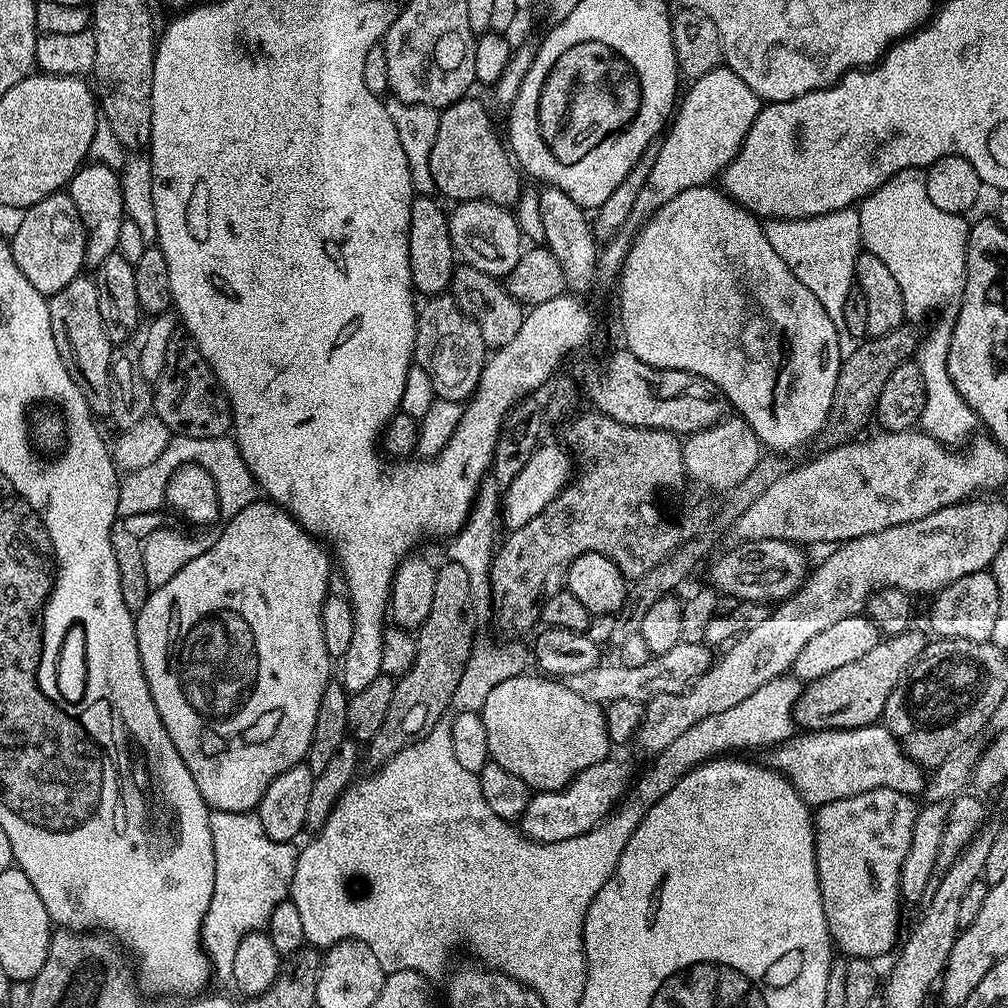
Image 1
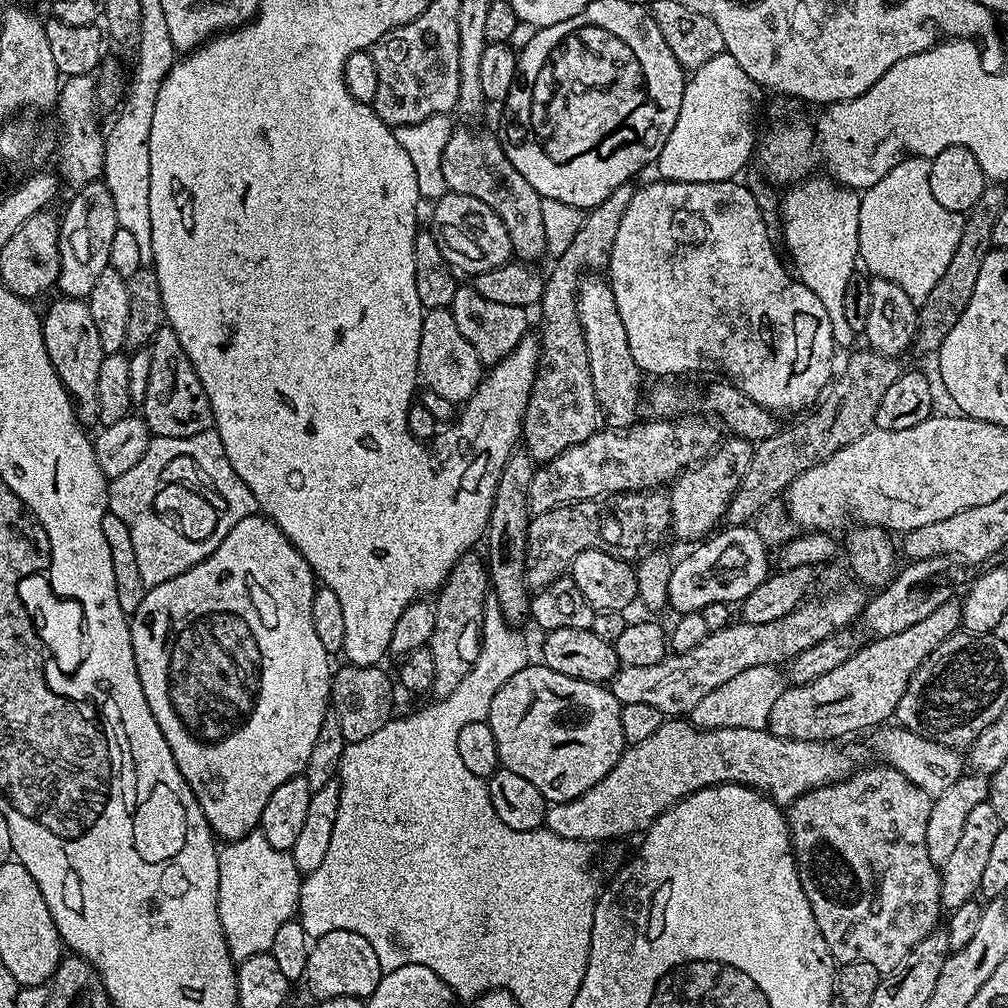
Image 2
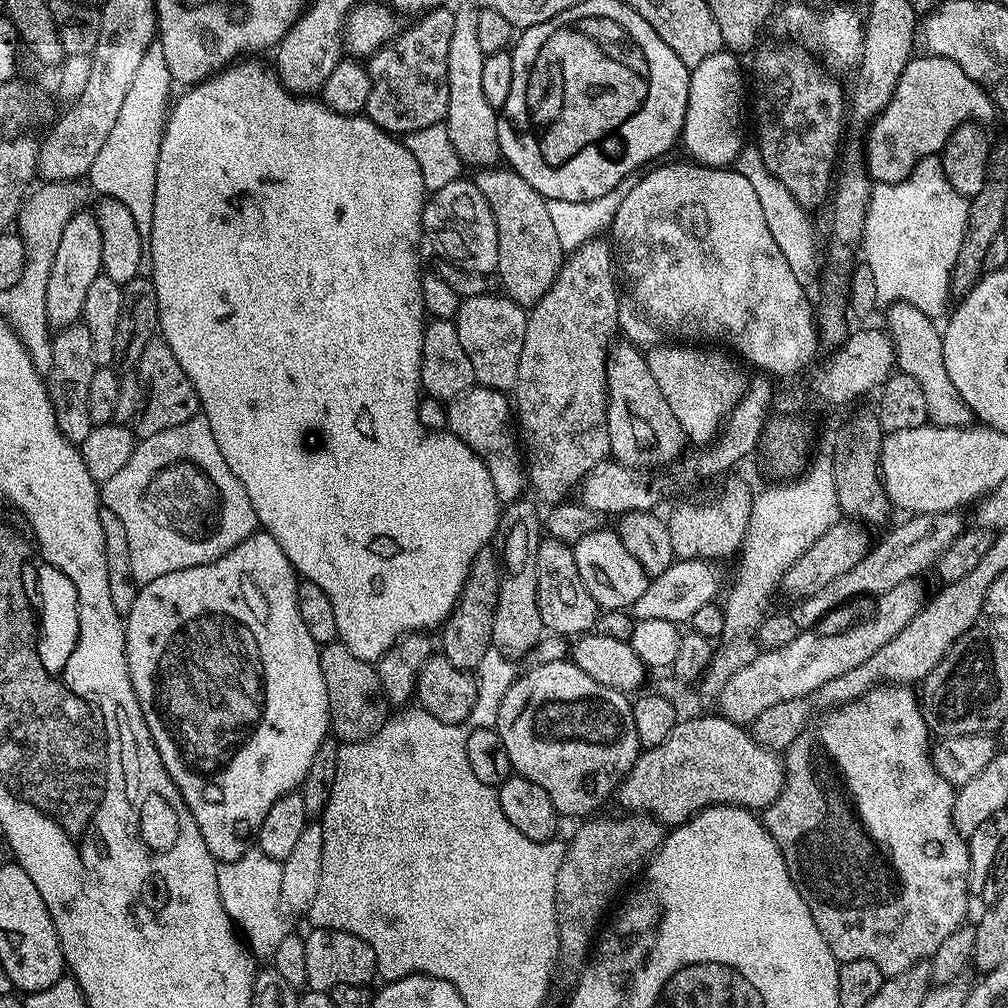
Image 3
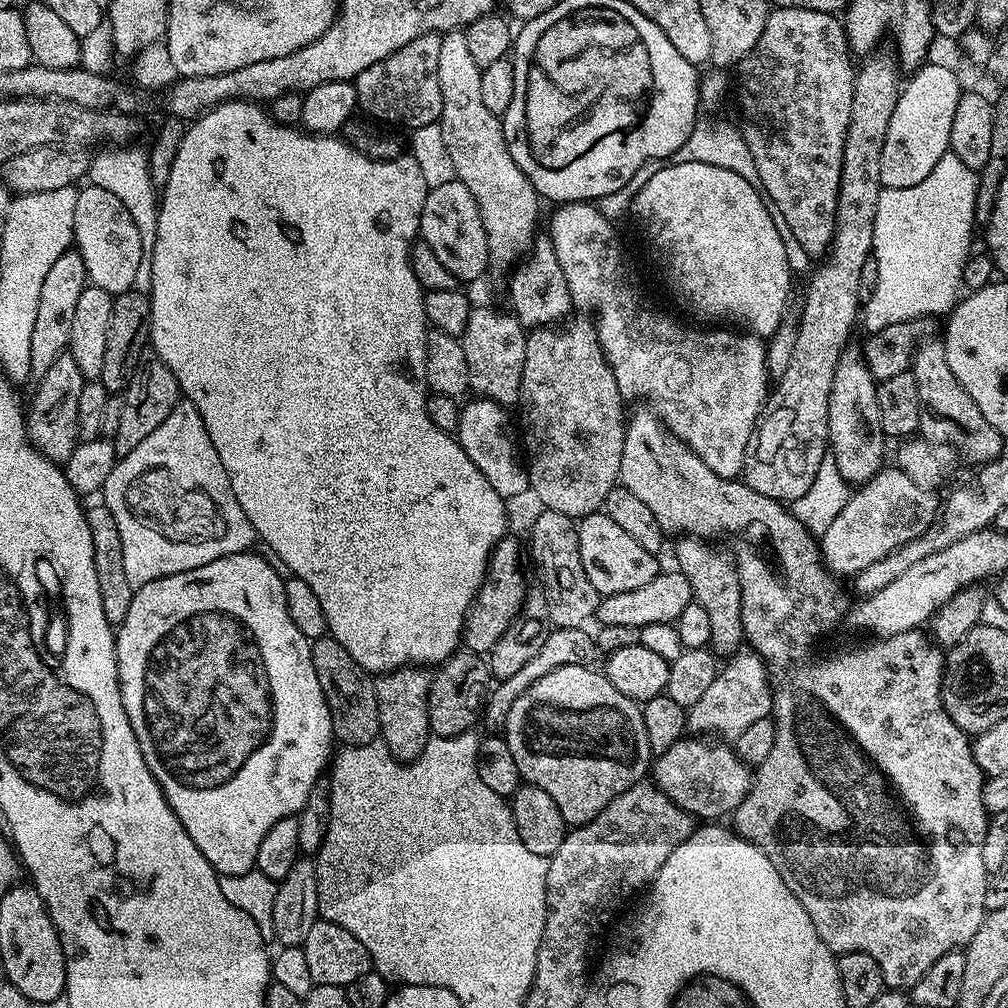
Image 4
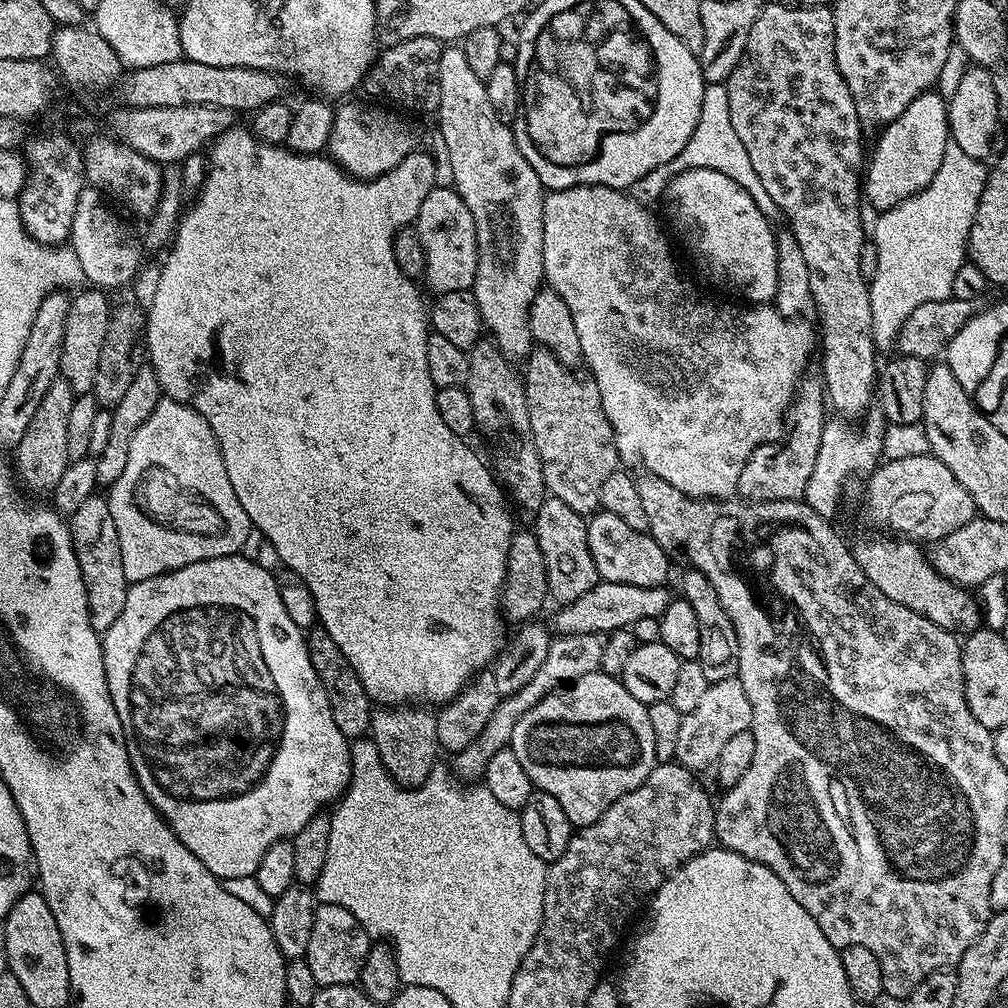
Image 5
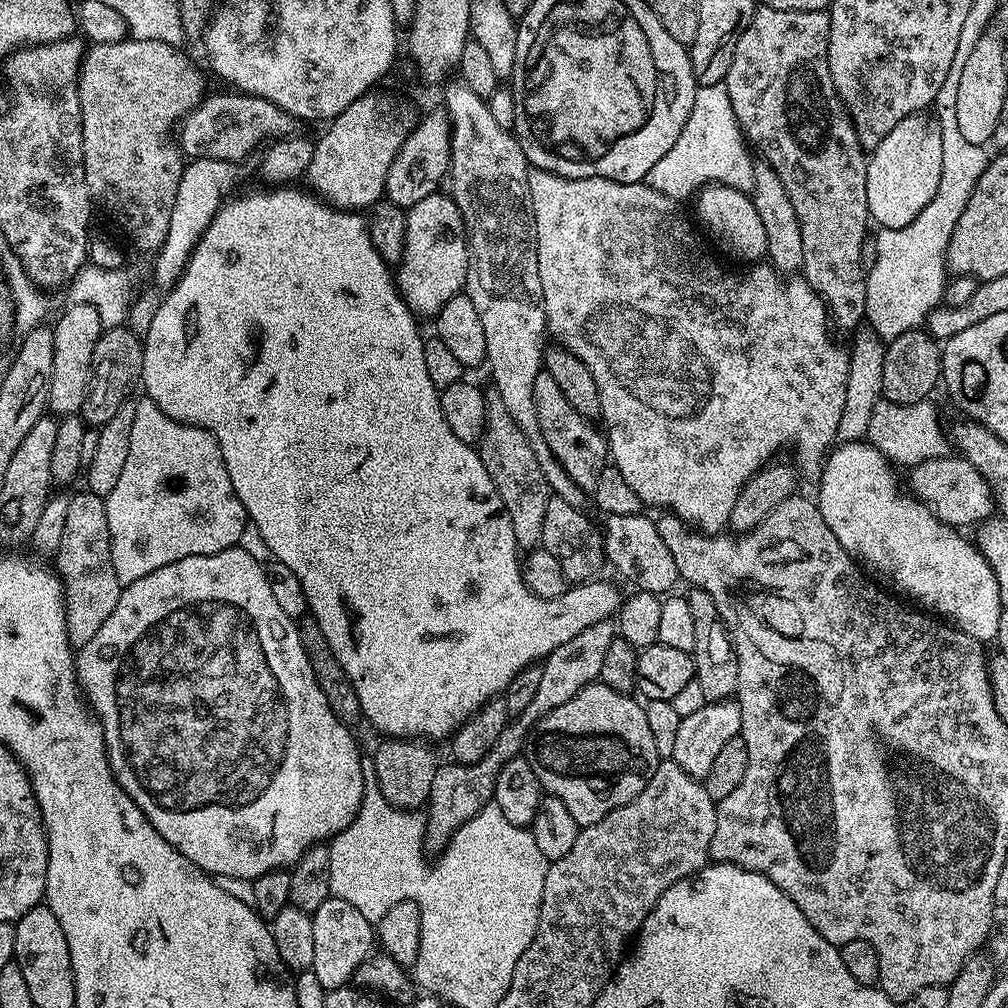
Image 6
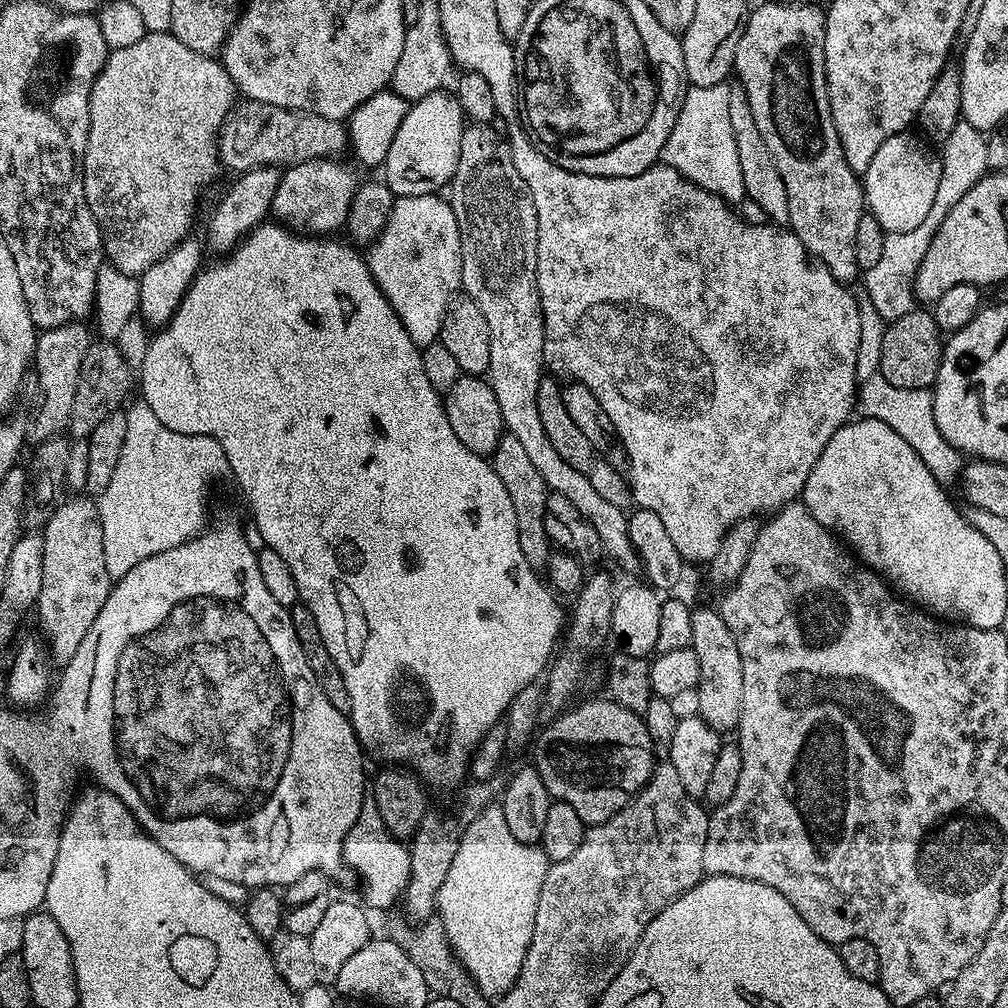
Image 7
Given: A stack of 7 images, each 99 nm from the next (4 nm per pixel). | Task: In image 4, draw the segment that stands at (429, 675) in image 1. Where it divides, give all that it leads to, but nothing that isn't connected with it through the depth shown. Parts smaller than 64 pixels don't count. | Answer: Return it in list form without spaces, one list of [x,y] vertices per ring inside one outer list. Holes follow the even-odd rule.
[[[512,534],[503,536],[494,546],[488,559],[488,568],[484,571],[484,581],[472,599],[472,607],[469,608],[468,616],[464,620],[462,644],[467,651],[491,653],[498,638],[506,634],[506,630],[519,616],[520,607],[530,591],[528,580],[524,577],[524,556],[526,560],[525,549],[524,552],[520,549],[519,542],[512,537]]]

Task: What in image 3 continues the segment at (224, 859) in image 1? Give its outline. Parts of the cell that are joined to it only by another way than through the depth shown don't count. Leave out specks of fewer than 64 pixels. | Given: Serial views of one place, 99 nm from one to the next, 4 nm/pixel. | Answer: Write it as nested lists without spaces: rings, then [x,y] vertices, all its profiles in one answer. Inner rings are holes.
[[[249,848],[242,858],[234,862],[223,862],[217,867],[218,894],[226,914],[236,925],[243,941],[248,945],[253,957],[270,958],[278,950],[282,938],[290,934],[289,917],[282,907],[282,863],[262,854],[259,848]]]

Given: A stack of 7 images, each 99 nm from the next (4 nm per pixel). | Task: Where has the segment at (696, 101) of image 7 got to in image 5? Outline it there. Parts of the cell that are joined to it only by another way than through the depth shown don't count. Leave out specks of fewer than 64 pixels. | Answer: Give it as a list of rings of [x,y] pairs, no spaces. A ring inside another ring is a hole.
[[[709,84],[705,87],[698,126],[694,126],[694,134],[690,134],[690,142],[682,146],[682,154],[670,158],[670,162],[658,166],[658,170],[650,170],[650,174],[638,178],[638,182],[632,184],[631,195],[641,202],[652,202],[648,200],[665,195],[669,182],[677,174],[691,168],[718,170],[726,174],[726,178],[734,178],[734,182],[738,182],[738,186],[742,186],[742,190],[746,190],[746,194],[754,198],[754,206],[758,206],[758,210],[762,210],[764,216],[772,218],[777,215],[778,209],[774,206],[774,198],[770,198],[770,193],[762,187],[762,181],[758,178],[753,164],[750,163],[750,157],[746,154],[746,146],[742,146],[742,141],[738,139],[738,133],[730,122],[730,98],[724,84]]]

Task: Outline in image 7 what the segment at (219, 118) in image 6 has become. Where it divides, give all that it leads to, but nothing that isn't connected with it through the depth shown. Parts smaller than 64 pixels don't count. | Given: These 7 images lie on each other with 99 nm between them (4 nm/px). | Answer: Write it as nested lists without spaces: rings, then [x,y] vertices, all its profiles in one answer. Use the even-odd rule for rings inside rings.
[[[245,99],[237,103],[228,121],[221,126],[216,150],[220,153],[221,165],[239,174],[255,168],[283,170],[311,160],[340,158],[349,144],[347,127],[339,120]]]

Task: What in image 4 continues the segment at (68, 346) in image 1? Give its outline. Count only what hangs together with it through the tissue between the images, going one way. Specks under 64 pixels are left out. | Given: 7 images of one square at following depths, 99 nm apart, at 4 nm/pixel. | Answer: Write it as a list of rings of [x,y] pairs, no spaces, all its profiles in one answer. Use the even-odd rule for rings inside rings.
[[[65,354],[37,380],[40,381],[36,384],[32,405],[29,403],[26,408],[28,440],[34,447],[40,449],[42,455],[62,466],[70,458],[70,454],[74,454],[76,445],[81,441],[78,398],[82,394],[85,378],[75,358],[71,354]]]

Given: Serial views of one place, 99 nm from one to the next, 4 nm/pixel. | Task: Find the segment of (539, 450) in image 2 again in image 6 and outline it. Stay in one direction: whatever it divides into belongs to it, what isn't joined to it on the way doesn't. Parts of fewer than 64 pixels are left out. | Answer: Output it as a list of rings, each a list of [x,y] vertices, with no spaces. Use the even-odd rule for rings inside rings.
[[[543,370],[538,374],[538,378],[534,378],[534,410],[538,414],[542,438],[546,438],[546,446],[550,446],[550,454],[554,454],[562,470],[570,474],[570,478],[579,488],[592,490],[610,460],[605,433],[599,427],[596,429],[597,425],[593,421],[578,414],[574,406],[570,406],[566,394],[558,390],[554,378],[550,378],[550,374]]]

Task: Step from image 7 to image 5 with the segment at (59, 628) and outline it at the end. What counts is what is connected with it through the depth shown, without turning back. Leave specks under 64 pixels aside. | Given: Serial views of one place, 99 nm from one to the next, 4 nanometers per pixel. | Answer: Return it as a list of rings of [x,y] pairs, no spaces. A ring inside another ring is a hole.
[[[100,494],[86,498],[86,502],[82,502],[70,517],[70,527],[78,570],[82,570],[82,582],[86,582],[90,626],[103,634],[122,614],[129,585],[122,570],[122,546],[118,546],[118,530],[114,530],[114,517],[110,515],[107,499]]]

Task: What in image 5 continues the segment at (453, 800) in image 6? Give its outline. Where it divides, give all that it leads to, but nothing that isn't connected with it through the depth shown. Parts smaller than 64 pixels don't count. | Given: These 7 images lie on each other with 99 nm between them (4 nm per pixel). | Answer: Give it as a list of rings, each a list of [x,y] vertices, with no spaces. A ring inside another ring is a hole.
[[[577,634],[571,638],[556,639],[549,643],[548,653],[538,674],[534,674],[534,678],[530,678],[530,682],[526,682],[526,686],[522,686],[522,690],[518,690],[518,694],[510,694],[501,698],[498,706],[494,706],[494,714],[490,714],[490,722],[486,722],[486,726],[482,726],[482,734],[478,734],[478,738],[474,738],[474,742],[470,742],[470,746],[466,746],[464,752],[455,753],[451,757],[451,771],[461,781],[476,782],[483,777],[490,758],[494,758],[494,754],[498,754],[498,750],[511,745],[514,726],[518,726],[518,722],[522,719],[522,714],[526,714],[526,710],[538,706],[538,702],[542,702],[542,698],[546,698],[551,692],[573,684],[586,674],[600,671],[602,646],[604,645],[603,635]]]

